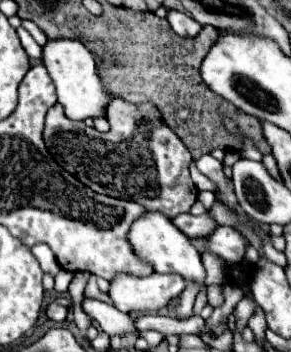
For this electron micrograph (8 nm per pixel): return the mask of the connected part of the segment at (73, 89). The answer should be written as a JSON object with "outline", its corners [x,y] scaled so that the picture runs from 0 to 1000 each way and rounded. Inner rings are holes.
{"outline":[[[165,111],[158,128],[144,134],[144,185],[165,196],[165,213],[192,241],[199,293],[220,304],[241,338],[289,344],[296,332],[330,332],[378,293],[385,276],[351,253],[351,236],[323,185],[323,162],[275,116]]]}

